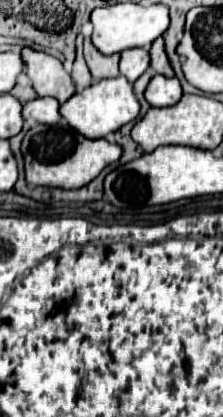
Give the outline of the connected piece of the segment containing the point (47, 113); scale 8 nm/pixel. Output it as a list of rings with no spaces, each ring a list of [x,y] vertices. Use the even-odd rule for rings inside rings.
[[[33,98],[23,102],[23,118],[33,118],[39,124],[55,124],[61,120],[59,102],[55,98]]]

